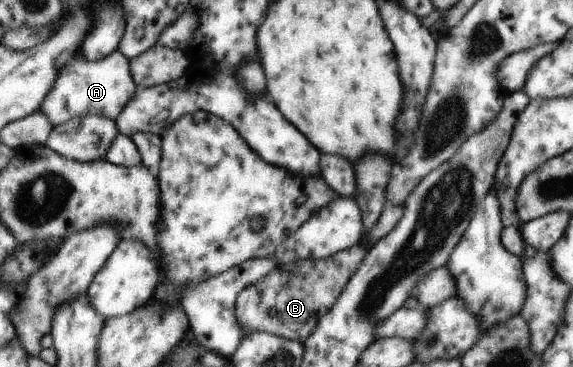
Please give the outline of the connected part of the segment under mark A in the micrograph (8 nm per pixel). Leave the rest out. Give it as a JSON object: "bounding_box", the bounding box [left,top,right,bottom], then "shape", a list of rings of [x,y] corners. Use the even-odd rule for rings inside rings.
{"bounding_box":[39,50,137,127],"shape":[[[114,50],[113,54],[108,54],[102,60],[94,61],[77,55],[58,72],[58,77],[54,80],[54,88],[50,90],[49,97],[42,102],[39,111],[46,116],[46,120],[53,127],[69,122],[72,118],[86,115],[104,115],[105,118],[116,121],[122,110],[133,101],[137,90],[132,64],[118,50]]]}

